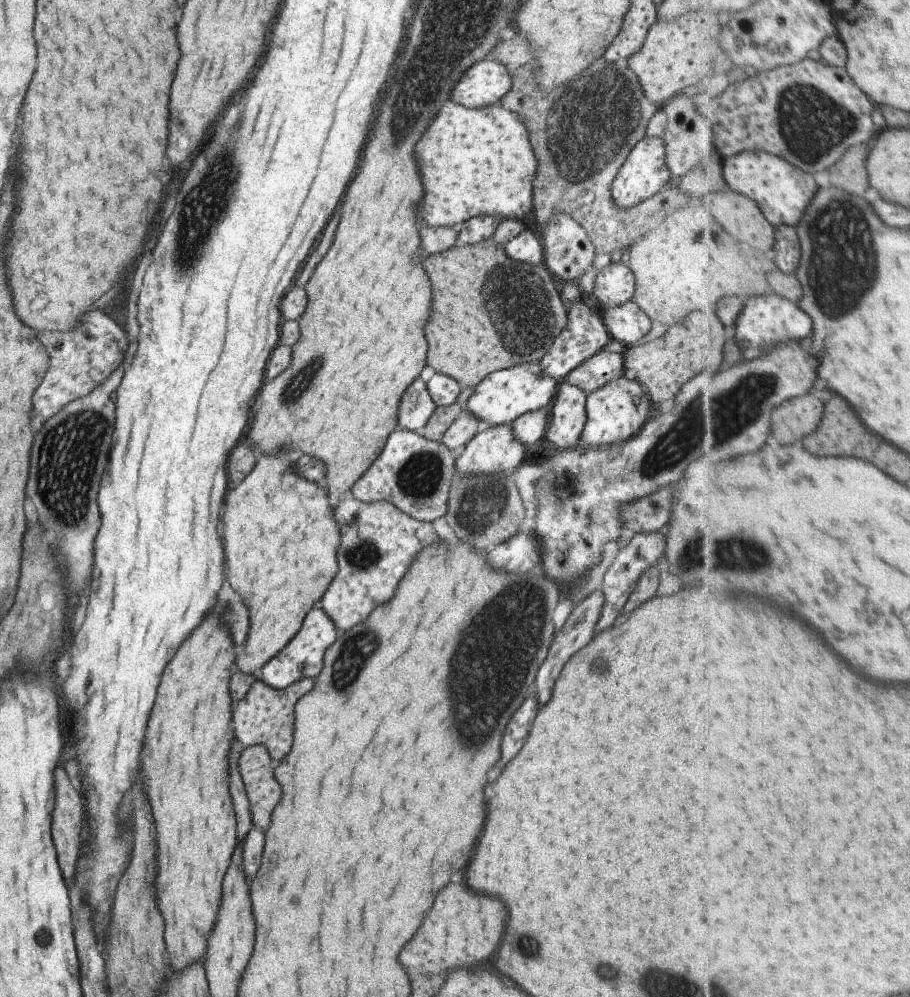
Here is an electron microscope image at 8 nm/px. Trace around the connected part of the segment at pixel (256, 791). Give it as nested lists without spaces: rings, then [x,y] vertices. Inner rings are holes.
[[[250,746],[239,756],[238,770],[253,826],[267,828],[269,814],[281,796],[281,788],[273,778],[271,758],[263,746]]]

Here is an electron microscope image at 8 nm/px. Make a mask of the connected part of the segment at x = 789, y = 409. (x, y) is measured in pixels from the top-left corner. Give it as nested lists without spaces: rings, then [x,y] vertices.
[[[813,394],[805,398],[795,398],[793,402],[787,402],[773,412],[775,436],[779,438],[779,426],[783,428],[789,426],[789,430],[783,432],[783,438],[779,438],[779,442],[791,444],[797,438],[817,431],[825,421],[825,412],[825,404]]]

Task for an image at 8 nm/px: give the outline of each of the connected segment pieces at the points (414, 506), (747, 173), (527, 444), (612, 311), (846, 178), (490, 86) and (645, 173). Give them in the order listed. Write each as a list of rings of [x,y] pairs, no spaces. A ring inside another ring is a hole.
[[[395,428],[371,466],[351,486],[348,495],[364,503],[387,501],[399,512],[419,522],[443,516],[455,462],[440,442],[429,441],[419,431]]]
[[[743,152],[741,156],[732,156],[723,161],[724,175],[730,190],[751,196],[775,228],[783,225],[797,227],[821,188],[813,174],[768,152]]]
[[[547,409],[525,412],[525,414],[517,416],[517,418],[510,423],[513,436],[523,444],[525,450],[531,448],[535,442],[539,442],[544,436],[548,419],[547,413]]]
[[[633,300],[606,309],[601,316],[609,337],[623,342],[625,348],[641,342],[652,324]]]
[[[880,130],[875,132],[870,142],[851,147],[843,156],[843,160],[831,168],[831,184],[843,188],[851,194],[861,194],[871,186],[871,176],[867,172],[867,159],[871,150],[875,148],[876,137]]]
[[[491,58],[471,64],[455,82],[451,100],[468,109],[499,104],[501,96],[511,88],[511,76],[506,68]]]
[[[643,137],[639,139],[619,170],[615,173],[609,188],[609,196],[615,202],[615,208],[628,209],[643,202],[645,198],[659,192],[670,178],[665,162],[665,148],[661,137]]]

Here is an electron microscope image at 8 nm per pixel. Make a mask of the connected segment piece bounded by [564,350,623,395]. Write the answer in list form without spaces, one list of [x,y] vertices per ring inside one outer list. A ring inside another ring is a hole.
[[[601,350],[570,370],[564,381],[588,395],[604,384],[617,380],[623,375],[622,370],[622,355]]]

